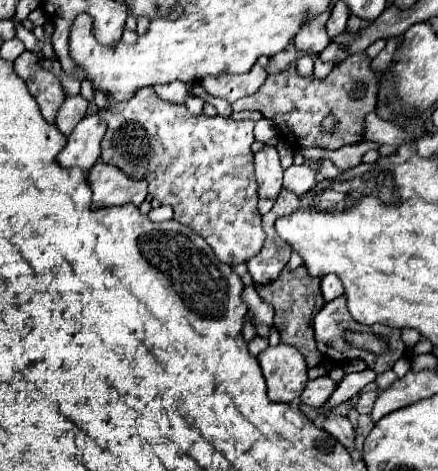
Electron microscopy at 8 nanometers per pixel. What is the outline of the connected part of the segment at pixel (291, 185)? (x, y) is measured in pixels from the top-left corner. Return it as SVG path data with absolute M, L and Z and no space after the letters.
M292 164L288 170L284 170L284 188L292 190L298 196L310 192L316 186L316 182L318 182L316 172L306 164L302 166Z

